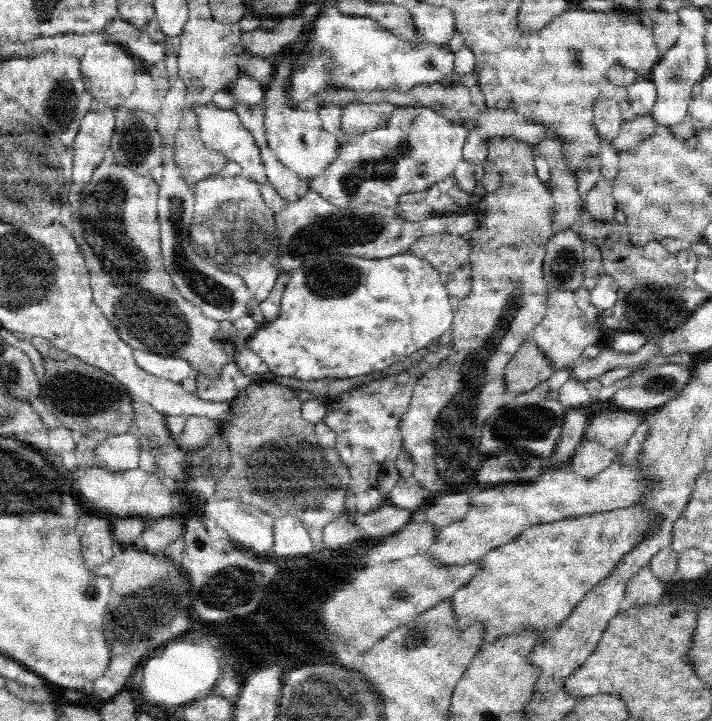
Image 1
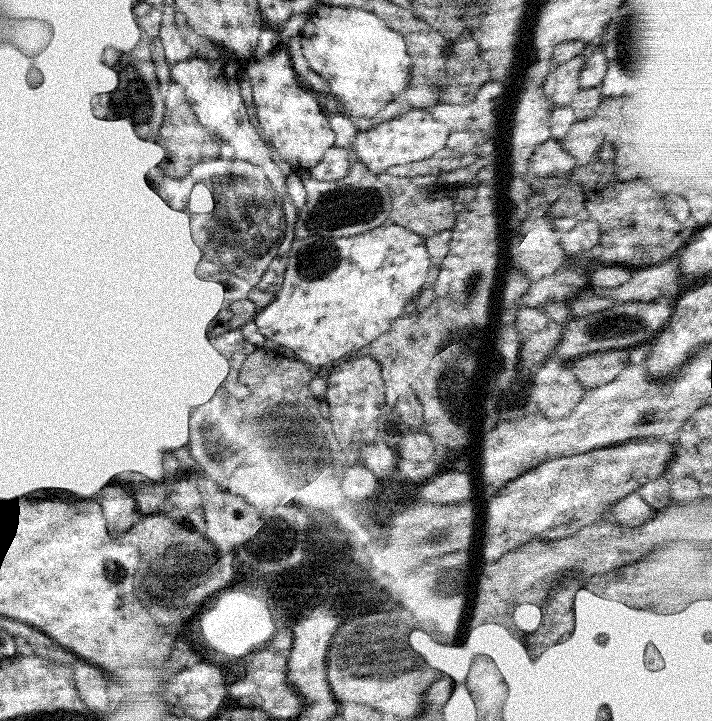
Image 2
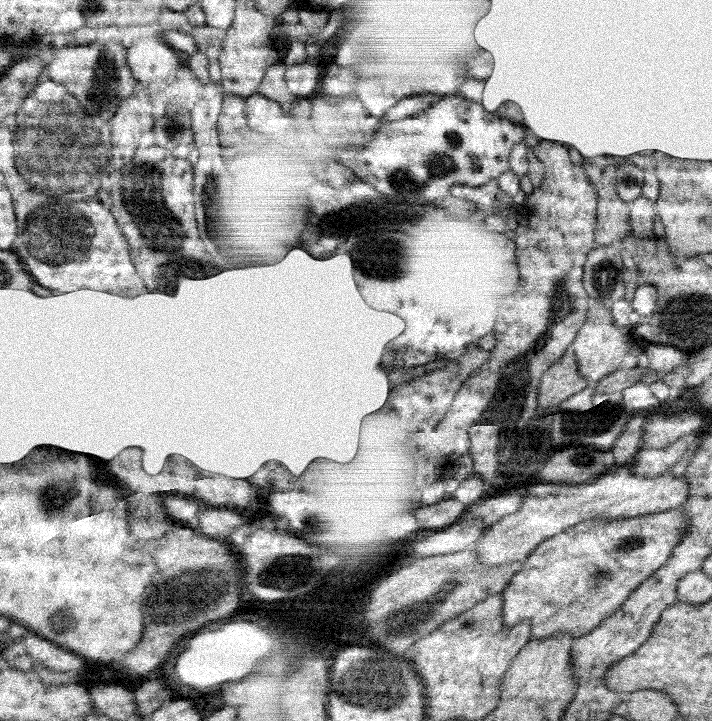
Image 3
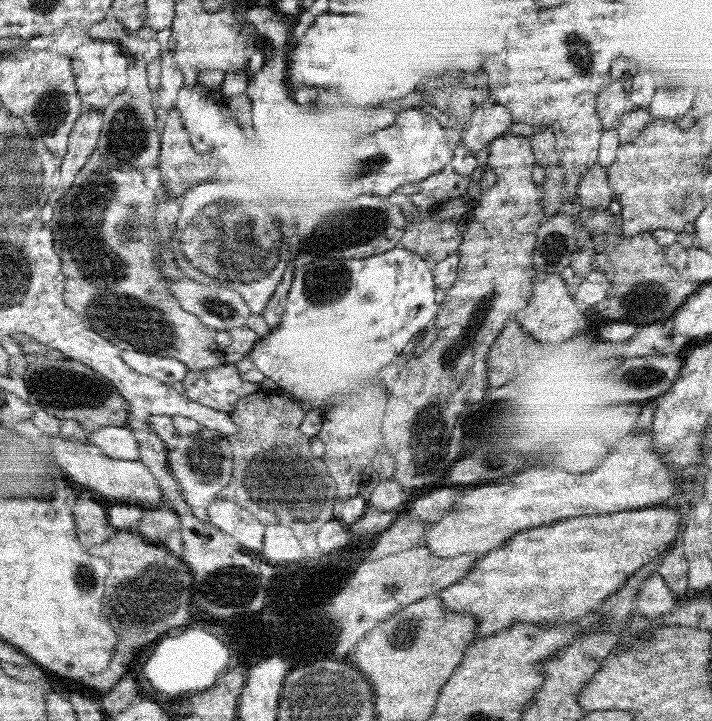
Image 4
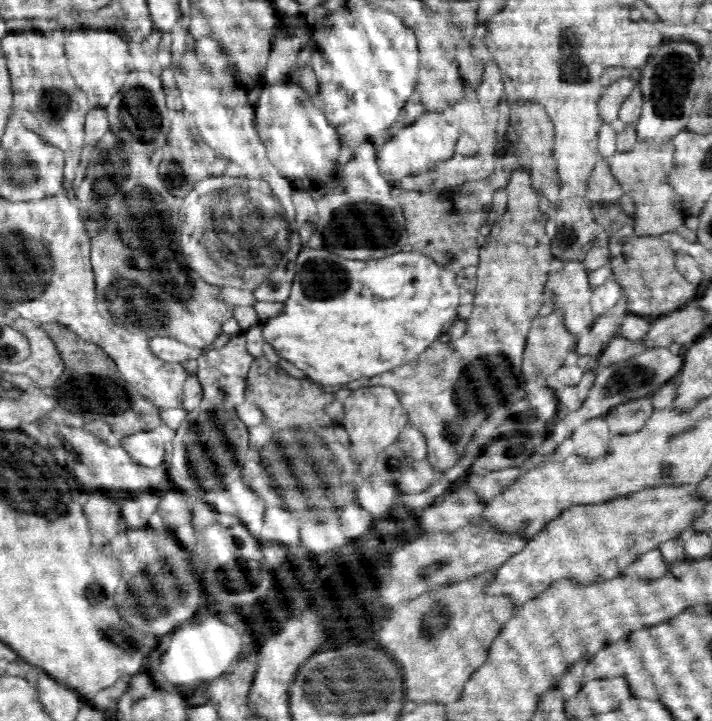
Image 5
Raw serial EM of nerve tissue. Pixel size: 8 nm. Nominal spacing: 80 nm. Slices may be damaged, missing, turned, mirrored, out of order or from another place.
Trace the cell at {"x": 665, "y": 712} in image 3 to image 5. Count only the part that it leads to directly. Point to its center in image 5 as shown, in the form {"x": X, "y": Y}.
{"x": 601, "y": 695}

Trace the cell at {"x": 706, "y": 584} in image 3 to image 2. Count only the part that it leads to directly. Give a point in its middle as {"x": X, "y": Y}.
{"x": 633, "y": 510}

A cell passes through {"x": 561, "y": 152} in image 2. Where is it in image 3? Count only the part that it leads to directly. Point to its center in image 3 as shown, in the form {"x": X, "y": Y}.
{"x": 642, "y": 211}

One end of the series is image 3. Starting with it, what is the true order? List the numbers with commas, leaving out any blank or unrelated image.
3, 1, 4, 2, 5

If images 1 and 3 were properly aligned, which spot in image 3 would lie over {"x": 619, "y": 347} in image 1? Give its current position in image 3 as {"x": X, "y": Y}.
{"x": 656, "y": 355}

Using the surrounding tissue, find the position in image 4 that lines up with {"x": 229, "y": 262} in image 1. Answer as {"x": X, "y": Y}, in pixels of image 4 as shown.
{"x": 228, "y": 273}

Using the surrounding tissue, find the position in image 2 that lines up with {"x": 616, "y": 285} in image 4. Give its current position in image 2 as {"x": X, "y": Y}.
{"x": 609, "y": 234}

